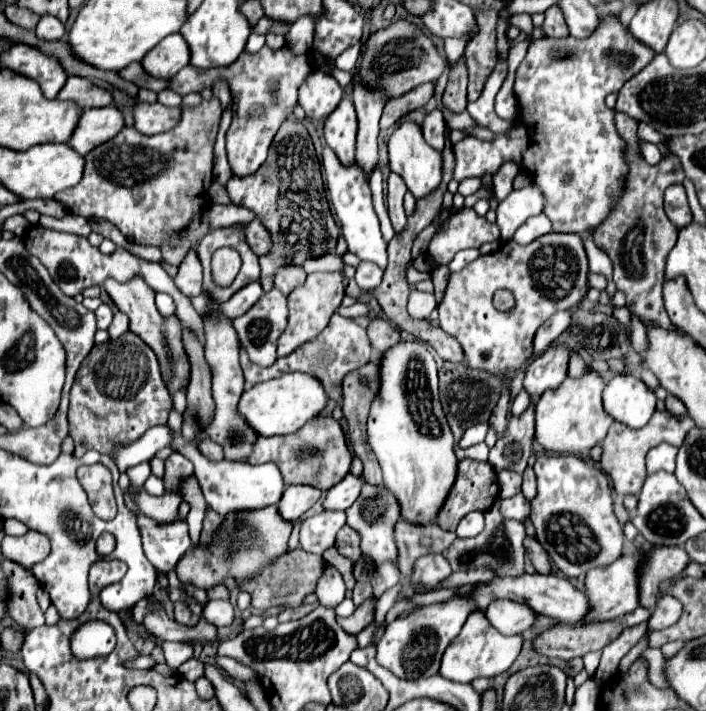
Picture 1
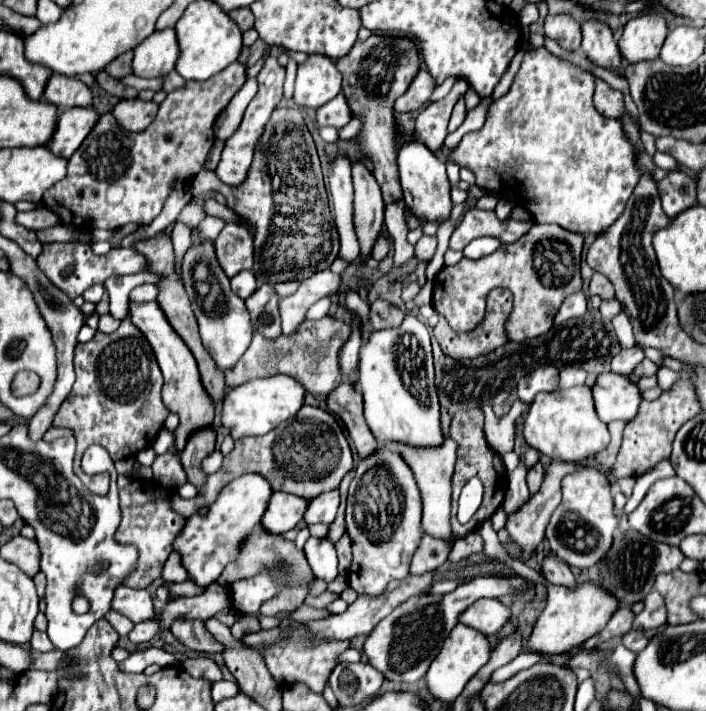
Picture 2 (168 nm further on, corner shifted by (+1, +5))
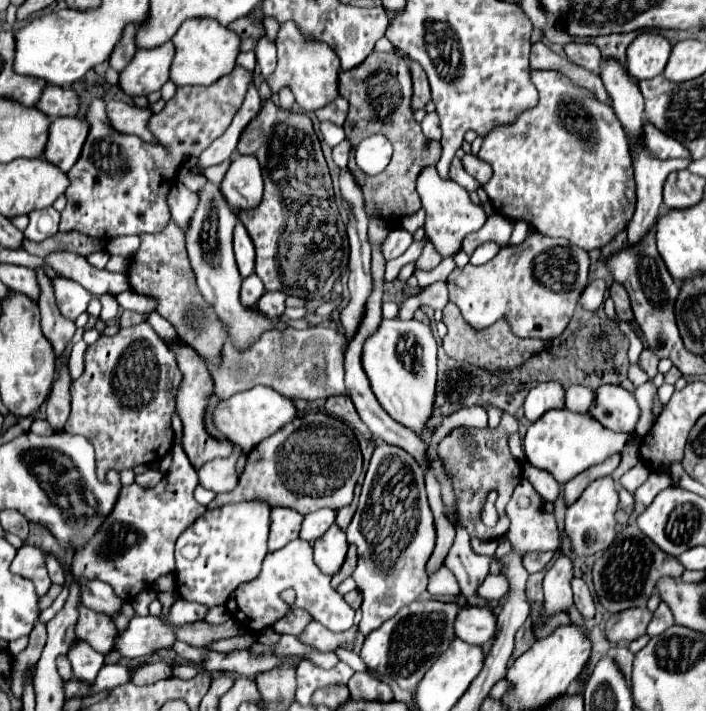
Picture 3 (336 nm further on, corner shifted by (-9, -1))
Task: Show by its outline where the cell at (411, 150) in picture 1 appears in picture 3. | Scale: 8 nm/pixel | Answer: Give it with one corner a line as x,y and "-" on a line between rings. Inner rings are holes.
427,167
417,177
417,193
421,197
421,205
425,209
425,233
441,257
453,257
459,249
463,239
469,233
475,233
487,221
487,215
481,205
471,203
469,193
451,179
443,179
435,167

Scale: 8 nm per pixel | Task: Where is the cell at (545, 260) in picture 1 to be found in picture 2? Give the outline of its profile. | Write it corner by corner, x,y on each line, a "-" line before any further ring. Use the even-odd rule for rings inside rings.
533,225
529,235
517,243
499,245
491,255
477,261
461,259
451,267
443,267
433,281
433,307
445,315
455,331
471,331
485,315
487,293
495,287
513,293
513,311
507,319
509,341
525,341
551,329
563,299
581,291
581,247
583,237
573,235
557,225

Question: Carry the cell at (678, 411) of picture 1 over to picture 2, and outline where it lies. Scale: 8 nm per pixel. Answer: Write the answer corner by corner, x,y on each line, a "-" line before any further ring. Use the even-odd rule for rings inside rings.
661,367
659,373
657,373
657,383
659,383
659,387
665,391
665,389
667,389
669,385
673,385
679,377
681,377
679,373
675,373
675,371
667,369
667,367

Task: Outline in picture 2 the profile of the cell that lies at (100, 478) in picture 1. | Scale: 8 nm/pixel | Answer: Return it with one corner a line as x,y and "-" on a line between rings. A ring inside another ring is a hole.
129,319
109,335
97,331
91,341
79,343
75,347
75,373
77,381
57,411
53,426
73,429
77,439
74,471
89,491
105,495
109,489
109,475
88,476
81,468
83,453
95,443
105,447
111,459
117,461
135,457
141,449
151,447
169,415
161,401
163,375
149,341

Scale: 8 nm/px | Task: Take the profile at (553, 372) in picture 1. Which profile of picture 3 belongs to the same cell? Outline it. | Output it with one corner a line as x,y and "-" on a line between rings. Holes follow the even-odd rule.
547,381
535,385
525,397
525,417
537,421
549,409
561,409
565,405
565,389
557,381

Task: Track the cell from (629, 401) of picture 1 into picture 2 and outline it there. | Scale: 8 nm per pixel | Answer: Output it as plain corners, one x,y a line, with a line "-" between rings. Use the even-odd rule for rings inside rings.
603,373
595,379
593,387
595,411
603,423
631,421
637,415
641,393
635,383
619,373

